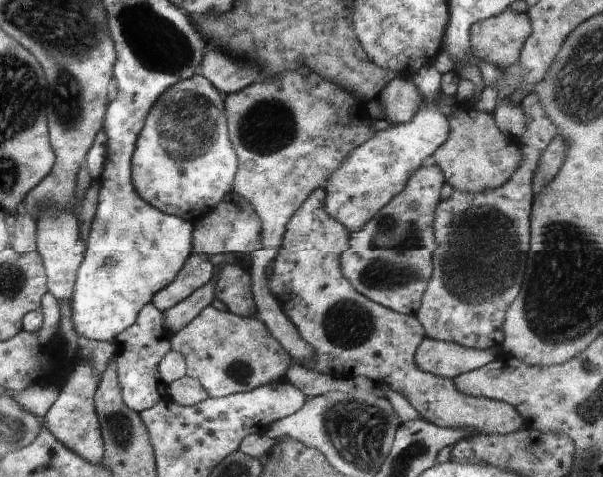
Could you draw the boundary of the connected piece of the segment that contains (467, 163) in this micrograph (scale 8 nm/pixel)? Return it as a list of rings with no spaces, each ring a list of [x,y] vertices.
[[[471,107],[454,110],[448,117],[449,135],[446,142],[430,157],[440,167],[445,181],[456,190],[482,192],[497,189],[508,182],[518,169],[520,149],[496,126],[493,113],[483,113]]]

